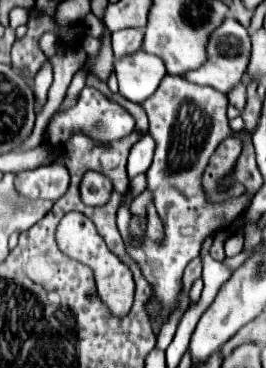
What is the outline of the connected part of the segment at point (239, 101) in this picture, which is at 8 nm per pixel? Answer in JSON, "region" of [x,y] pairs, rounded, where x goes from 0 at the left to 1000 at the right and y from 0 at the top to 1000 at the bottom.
{"region":[[[902,226],[887,231],[887,242],[872,242],[872,253],[857,253],[857,274],[865,285],[880,285],[895,302],[910,302],[925,291],[925,236]]]}

